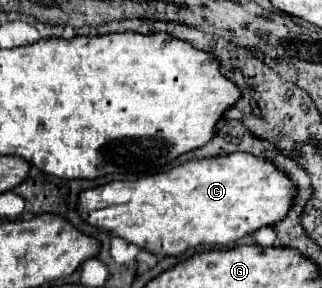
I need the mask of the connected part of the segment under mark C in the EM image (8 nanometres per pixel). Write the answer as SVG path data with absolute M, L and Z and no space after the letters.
M230 153L216 159L194 159L180 167L172 167L166 173L150 175L136 181L112 181L104 187L88 189L80 193L78 213L94 227L102 227L112 235L118 235L140 249L158 255L180 255L196 247L224 247L238 239L256 233L262 227L270 227L282 221L294 205L298 195L296 183L286 171L280 171L272 161L250 153Z

